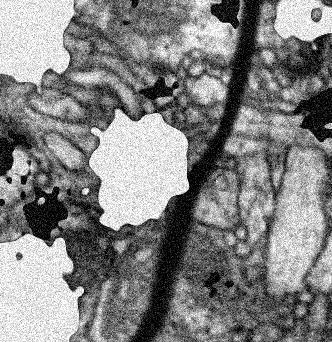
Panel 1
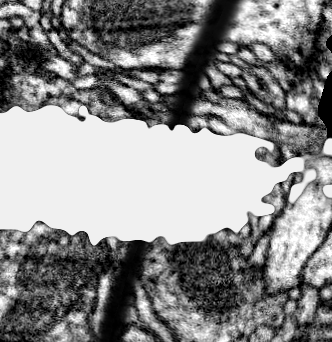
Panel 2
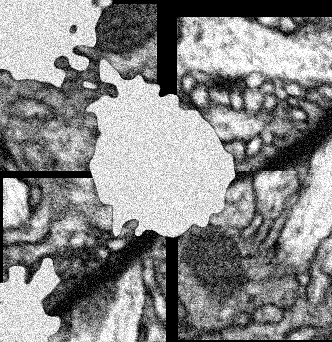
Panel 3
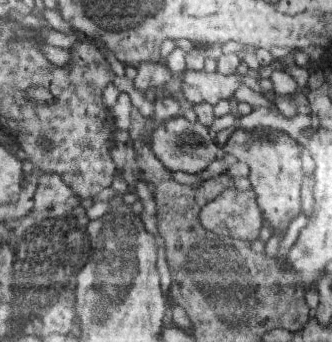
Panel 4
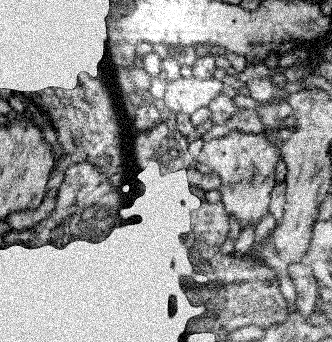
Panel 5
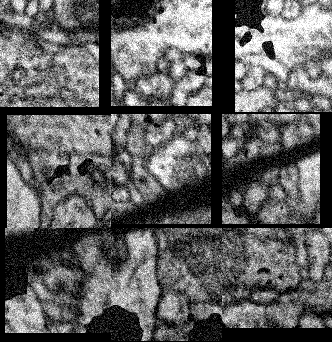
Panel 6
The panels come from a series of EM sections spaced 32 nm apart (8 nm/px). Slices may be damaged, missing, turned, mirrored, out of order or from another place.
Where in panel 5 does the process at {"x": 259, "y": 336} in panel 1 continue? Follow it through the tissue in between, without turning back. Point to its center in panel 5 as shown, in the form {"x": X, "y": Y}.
{"x": 247, "y": 335}

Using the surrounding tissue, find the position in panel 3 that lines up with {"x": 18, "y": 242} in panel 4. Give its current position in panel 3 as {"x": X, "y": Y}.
{"x": 34, "y": 264}

